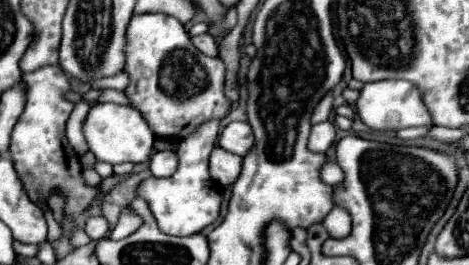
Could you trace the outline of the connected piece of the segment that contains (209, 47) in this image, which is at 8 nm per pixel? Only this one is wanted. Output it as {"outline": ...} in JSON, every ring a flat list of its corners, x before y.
{"outline":[[203,33,203,35,195,35,195,37,191,37,191,41,193,41,193,45,201,51,201,53,205,53,205,55,209,55,209,57,217,57,217,43,215,43,215,39,209,35,209,33]]}

